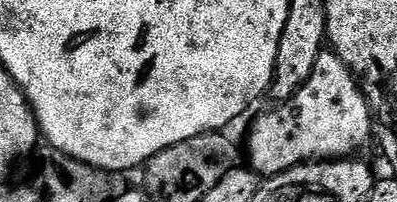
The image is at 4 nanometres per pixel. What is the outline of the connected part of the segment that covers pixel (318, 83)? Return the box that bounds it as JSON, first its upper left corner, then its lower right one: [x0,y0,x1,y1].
[247,51,373,178]

